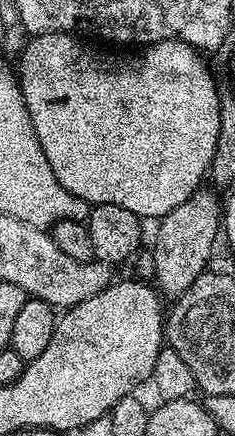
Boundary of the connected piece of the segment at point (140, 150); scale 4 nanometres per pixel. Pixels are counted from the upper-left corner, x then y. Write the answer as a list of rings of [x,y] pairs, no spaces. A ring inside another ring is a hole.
[[[54,32],[53,34],[32,35],[18,53],[19,68],[17,79],[19,89],[25,98],[25,106],[29,110],[29,118],[33,122],[33,130],[41,142],[41,150],[45,150],[45,158],[49,158],[49,166],[53,166],[53,174],[57,174],[57,182],[69,190],[77,198],[89,205],[112,204],[122,206],[125,210],[133,210],[141,218],[155,216],[162,218],[169,210],[177,210],[189,194],[193,194],[204,183],[217,150],[219,137],[219,99],[215,89],[215,78],[202,55],[196,49],[181,43],[180,40],[162,40],[156,44],[148,44],[138,50],[127,50],[124,56],[110,56],[107,52],[98,52],[90,48],[78,35],[70,32]]]

